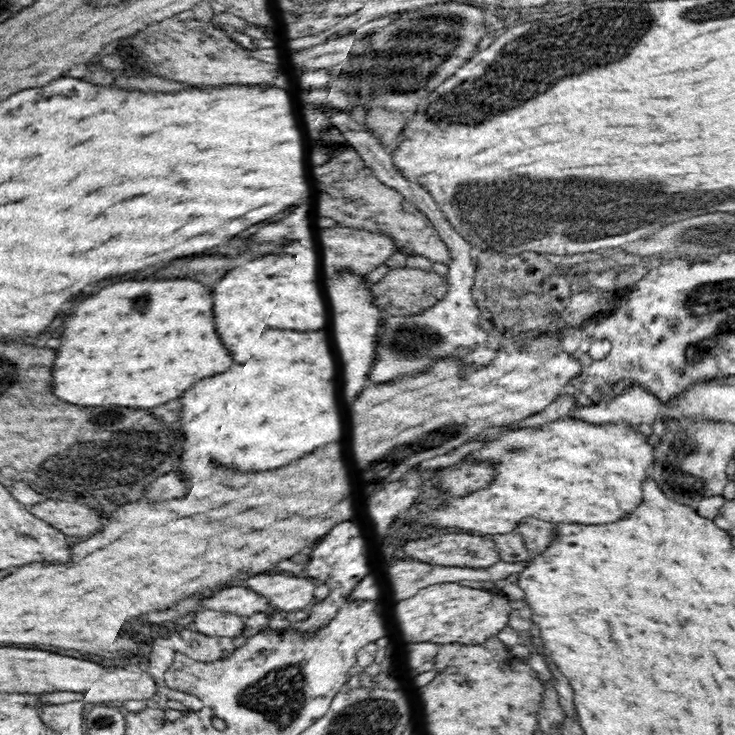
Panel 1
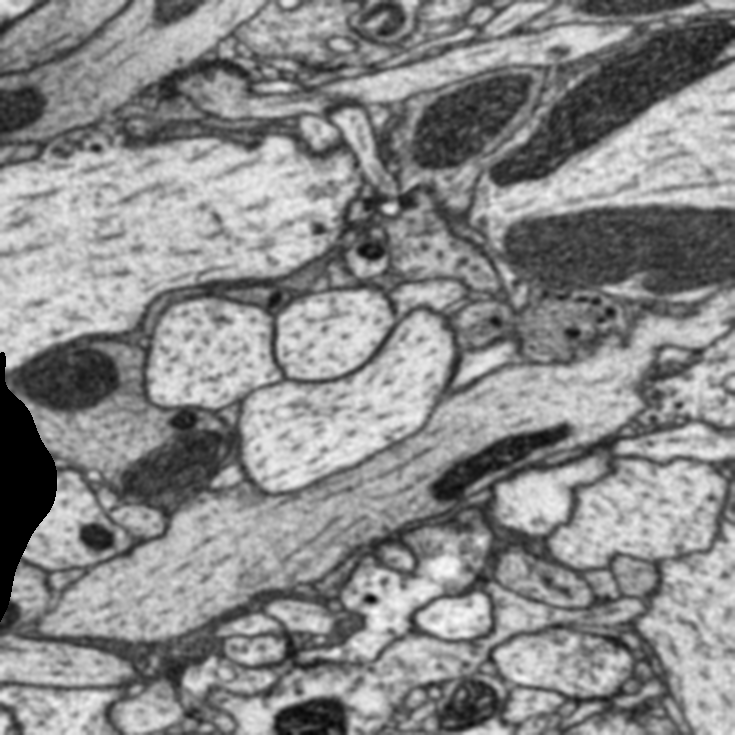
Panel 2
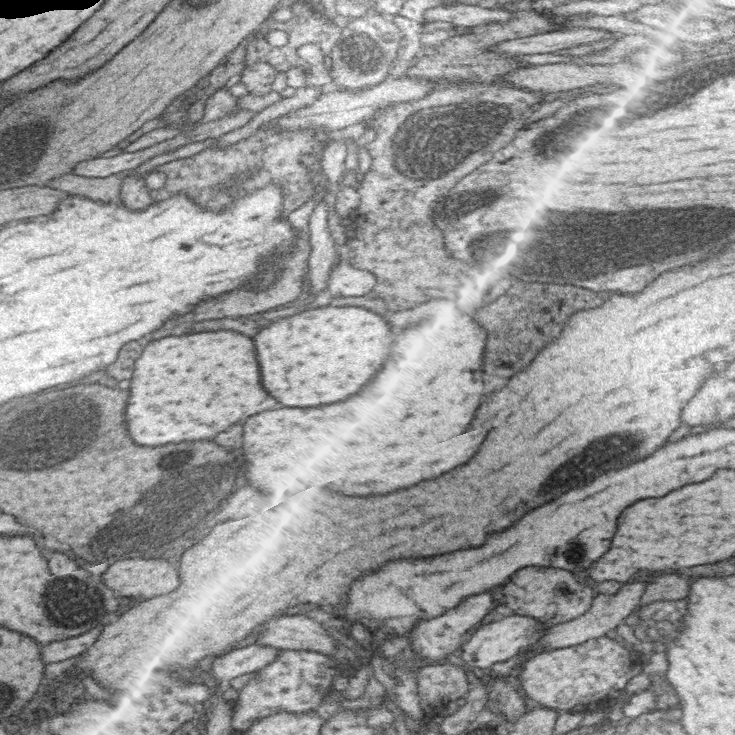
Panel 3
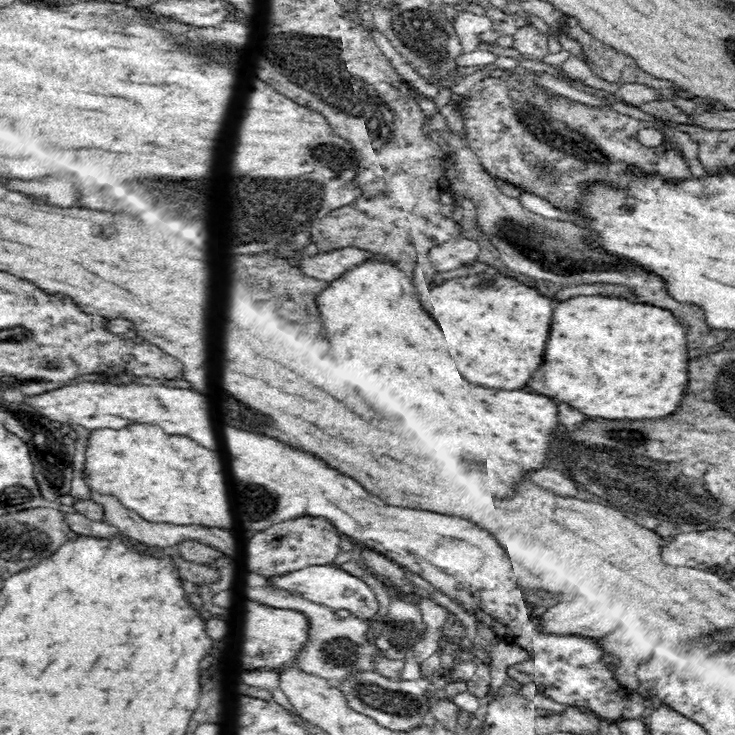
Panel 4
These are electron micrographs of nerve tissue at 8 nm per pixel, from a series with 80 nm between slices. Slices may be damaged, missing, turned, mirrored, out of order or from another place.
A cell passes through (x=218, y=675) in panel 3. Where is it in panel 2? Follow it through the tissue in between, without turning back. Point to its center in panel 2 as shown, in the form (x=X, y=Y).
(x=250, y=625)

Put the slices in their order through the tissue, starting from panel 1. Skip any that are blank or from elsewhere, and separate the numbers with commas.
1, 2, 3, 4

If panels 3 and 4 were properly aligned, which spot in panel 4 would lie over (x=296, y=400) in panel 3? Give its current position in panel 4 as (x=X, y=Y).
(x=510, y=387)

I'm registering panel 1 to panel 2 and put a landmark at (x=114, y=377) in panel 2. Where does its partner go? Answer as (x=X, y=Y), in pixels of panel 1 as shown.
(x=21, y=375)

